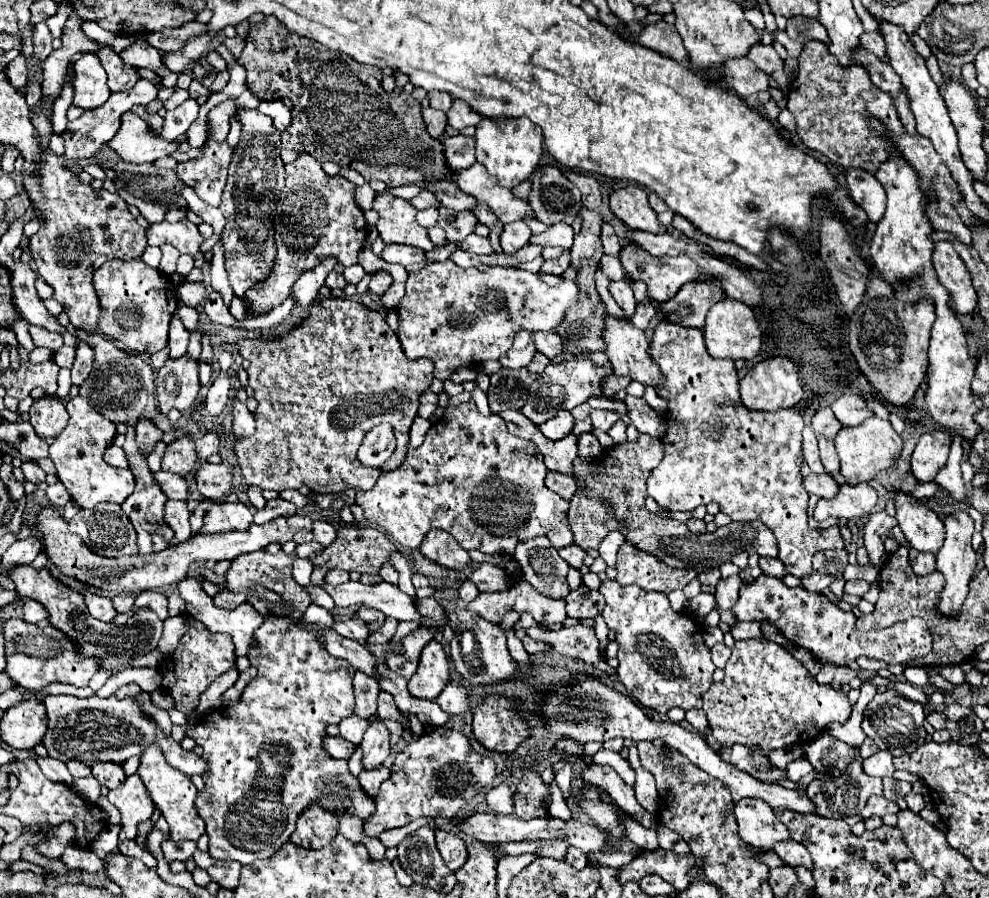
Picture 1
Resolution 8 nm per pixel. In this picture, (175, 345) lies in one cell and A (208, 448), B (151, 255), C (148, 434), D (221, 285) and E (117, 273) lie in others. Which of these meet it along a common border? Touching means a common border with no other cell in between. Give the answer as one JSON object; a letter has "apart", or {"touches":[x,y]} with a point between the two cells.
{"A":"apart","B":"apart","C":"apart","D":"apart","E":{"touches":[168,330]}}

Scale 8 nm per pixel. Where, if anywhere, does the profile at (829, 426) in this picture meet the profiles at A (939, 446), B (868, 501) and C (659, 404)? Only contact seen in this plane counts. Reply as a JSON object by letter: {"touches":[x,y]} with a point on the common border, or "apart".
{"A":"apart","B":"apart","C":"apart"}

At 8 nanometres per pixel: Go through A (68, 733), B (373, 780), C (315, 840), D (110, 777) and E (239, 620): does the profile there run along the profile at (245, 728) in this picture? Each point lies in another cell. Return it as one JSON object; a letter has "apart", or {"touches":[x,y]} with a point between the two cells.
{"A":{"touches":[207,765]},"B":{"touches":[363,789]},"C":{"touches":[305,809]},"D":"apart","E":{"touches":[255,637]}}

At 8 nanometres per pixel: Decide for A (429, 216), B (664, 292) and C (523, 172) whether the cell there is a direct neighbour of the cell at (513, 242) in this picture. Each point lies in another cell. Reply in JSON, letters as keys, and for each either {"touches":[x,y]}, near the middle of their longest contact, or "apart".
{"A":"apart","B":"apart","C":"apart"}

